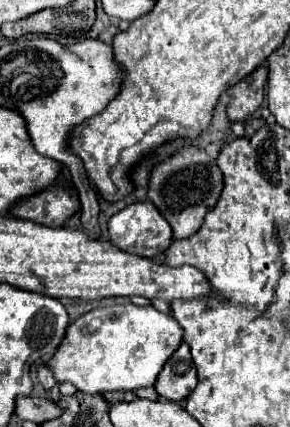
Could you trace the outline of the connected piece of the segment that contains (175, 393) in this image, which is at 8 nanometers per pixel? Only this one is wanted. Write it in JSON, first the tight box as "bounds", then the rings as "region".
{"bounds":[154,343,196,401],"region":[[[182,343],[178,351],[166,361],[154,385],[156,393],[168,401],[182,401],[196,387],[196,367],[190,355],[190,347]]]}

